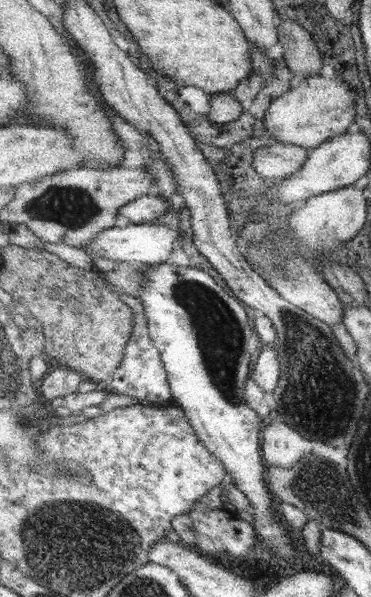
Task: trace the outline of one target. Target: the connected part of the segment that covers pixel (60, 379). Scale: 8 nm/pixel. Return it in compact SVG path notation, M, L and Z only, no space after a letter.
M60 365L38 382L39 392L42 399L48 403L55 398L77 393L79 386L85 380L85 376L81 372Z

